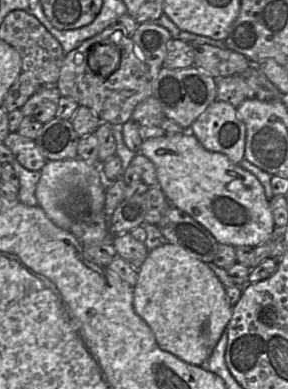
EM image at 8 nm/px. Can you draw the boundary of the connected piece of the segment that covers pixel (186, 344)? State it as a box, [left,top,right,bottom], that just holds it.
[134,242,232,368]

